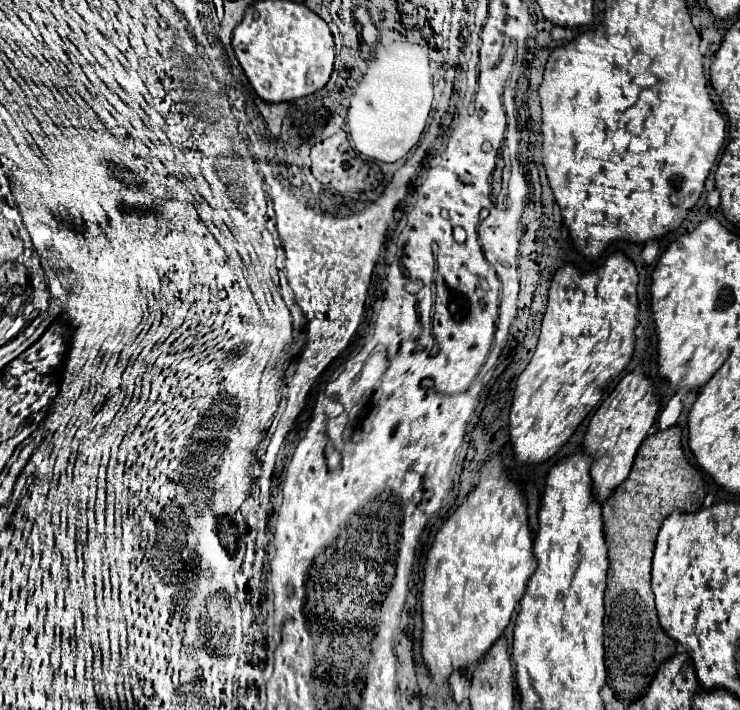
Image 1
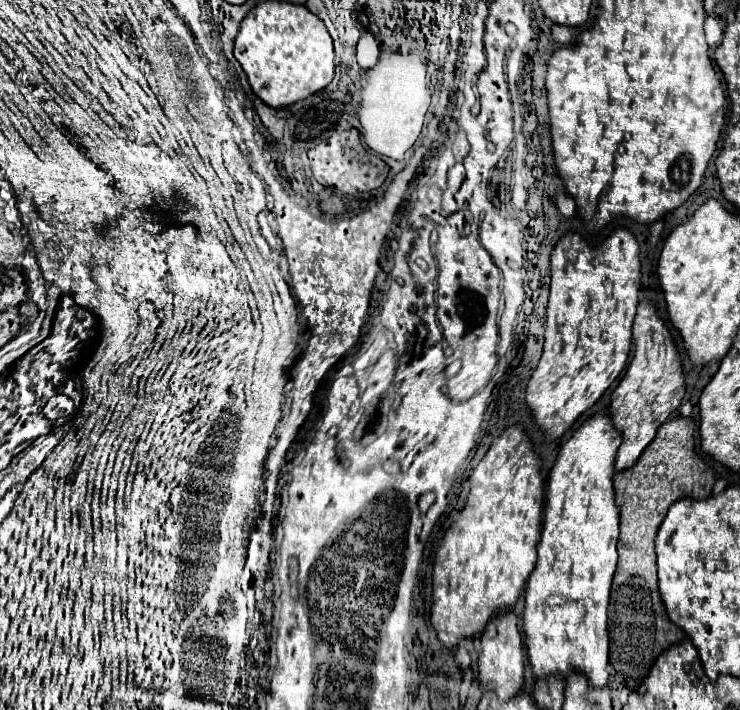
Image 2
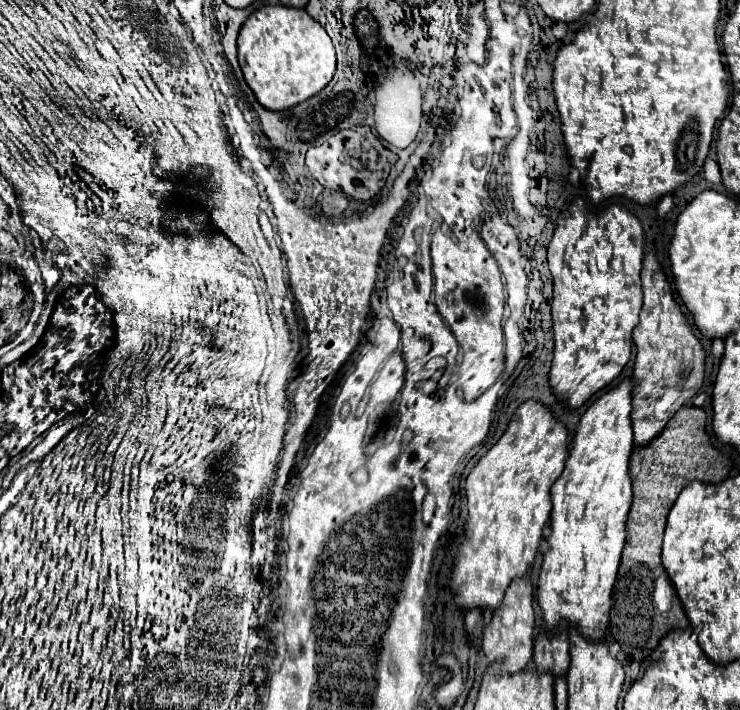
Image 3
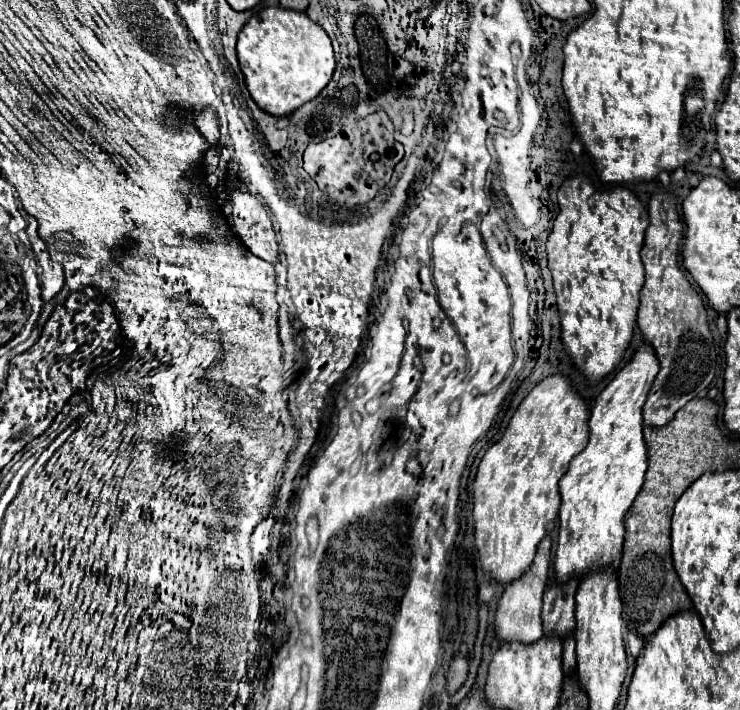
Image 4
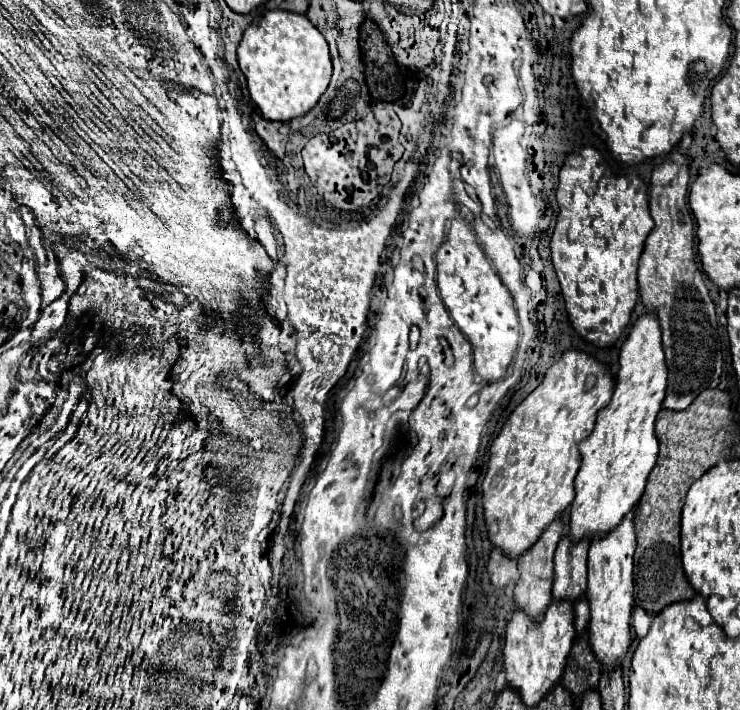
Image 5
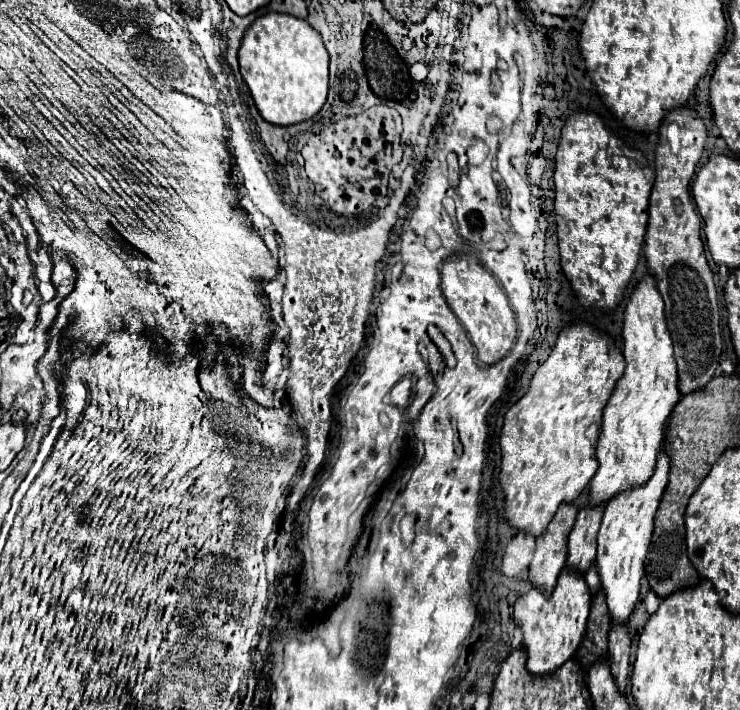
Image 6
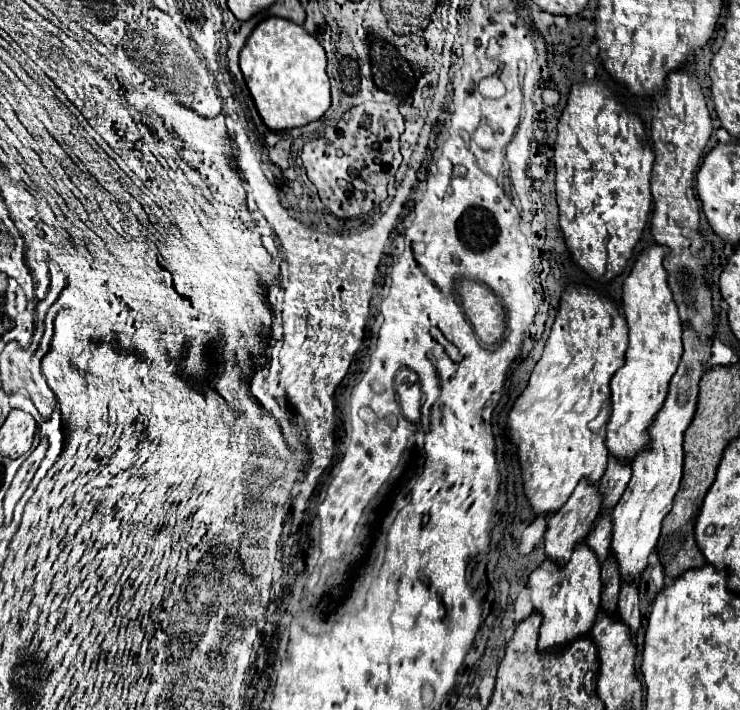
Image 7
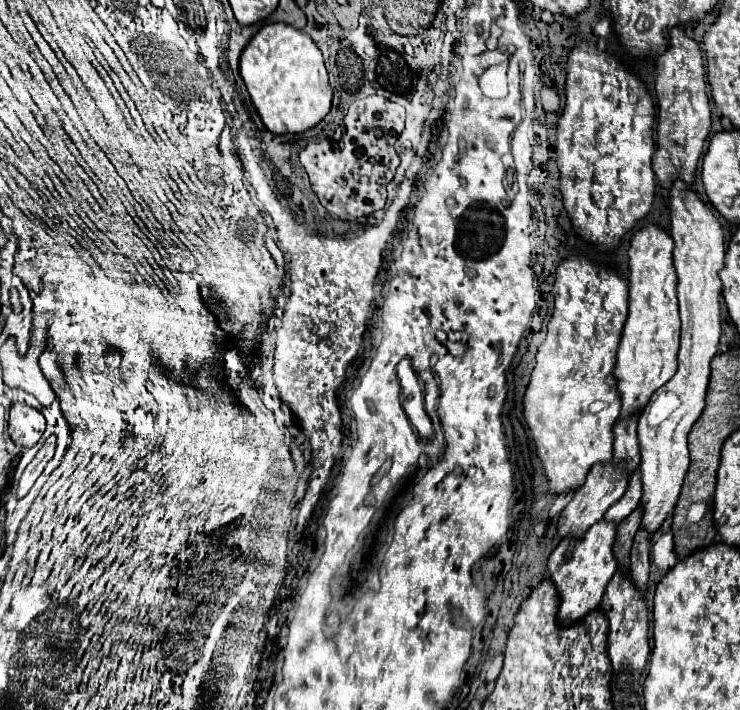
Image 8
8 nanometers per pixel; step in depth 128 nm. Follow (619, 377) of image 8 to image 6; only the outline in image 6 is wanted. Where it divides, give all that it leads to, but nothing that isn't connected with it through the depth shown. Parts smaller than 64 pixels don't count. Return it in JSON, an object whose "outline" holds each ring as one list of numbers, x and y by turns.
{"outline":[[644,276,624,310,624,360,626,370,618,380,614,394,610,396,596,442,596,476,588,482,590,500,588,506,602,506,612,496,646,484,654,472,660,444,664,442,664,424,680,400,676,388,676,360,670,340,670,332,664,322,664,302,652,276]]}

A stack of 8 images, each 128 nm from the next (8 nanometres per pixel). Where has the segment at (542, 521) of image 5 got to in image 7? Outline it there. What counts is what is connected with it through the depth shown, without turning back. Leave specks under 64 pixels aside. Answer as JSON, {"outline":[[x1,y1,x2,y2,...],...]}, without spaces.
{"outline":[[570,286,562,294,560,310,546,342,544,354,536,362,528,386,516,398,506,420,510,440,518,448,524,494,534,514,548,516,558,512,582,478,588,478,590,484,596,484,602,478,608,464,608,448,604,444,604,434,592,434,586,424,594,420,604,406,610,404,610,378,618,368,622,368,626,348,628,326,620,308,610,298,586,286]]}

